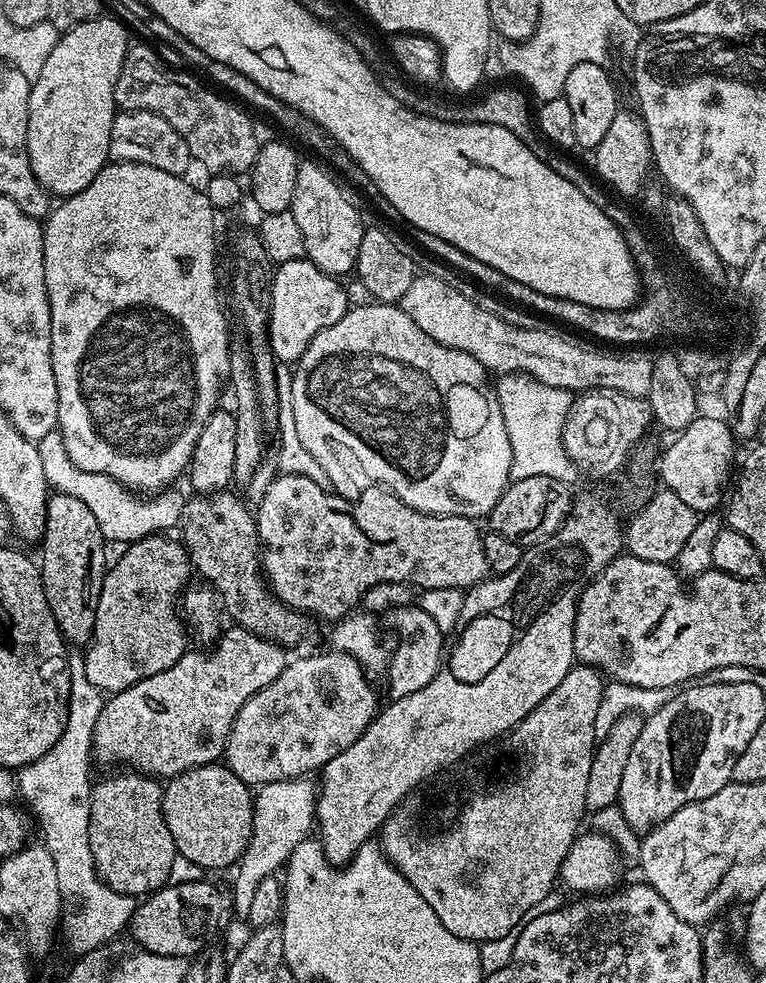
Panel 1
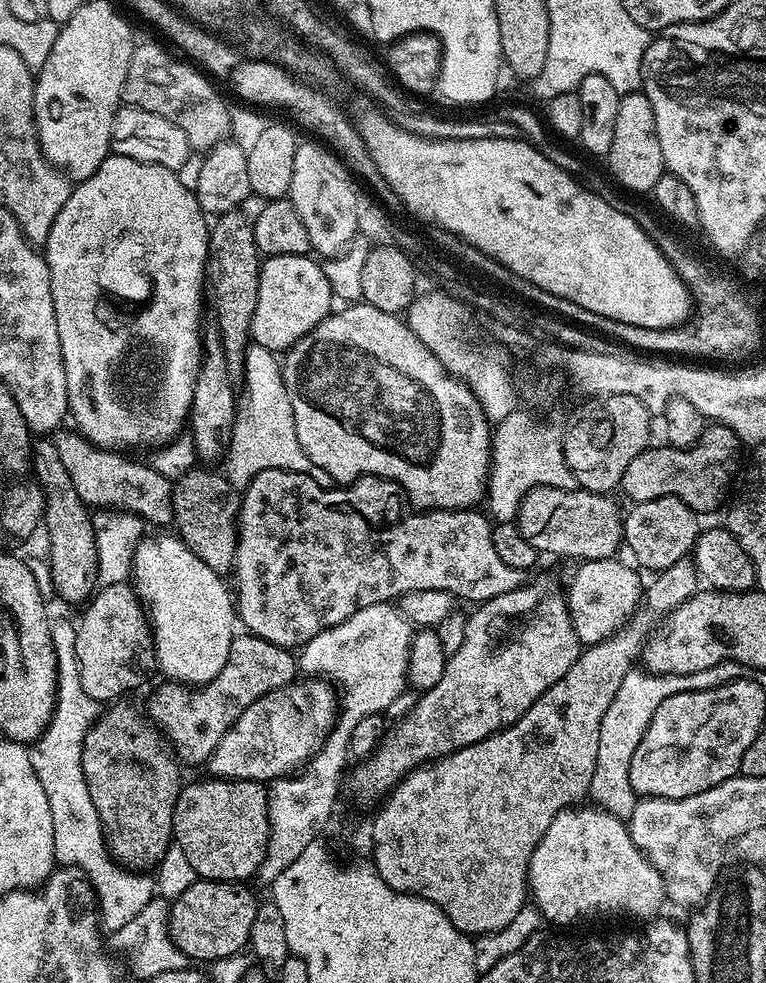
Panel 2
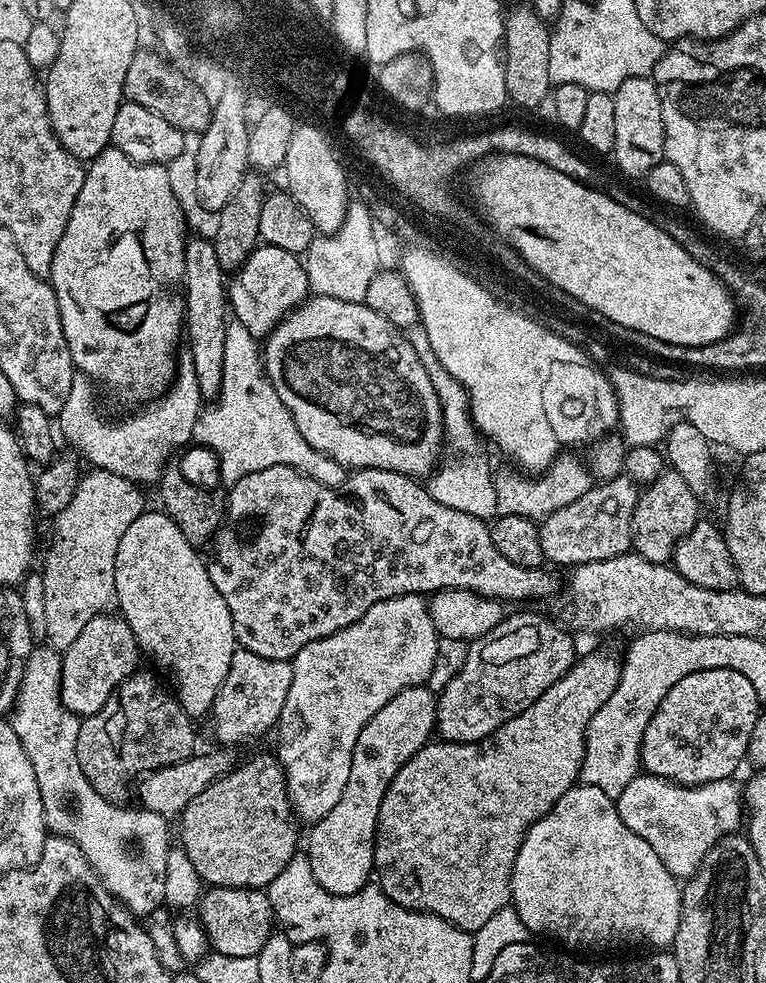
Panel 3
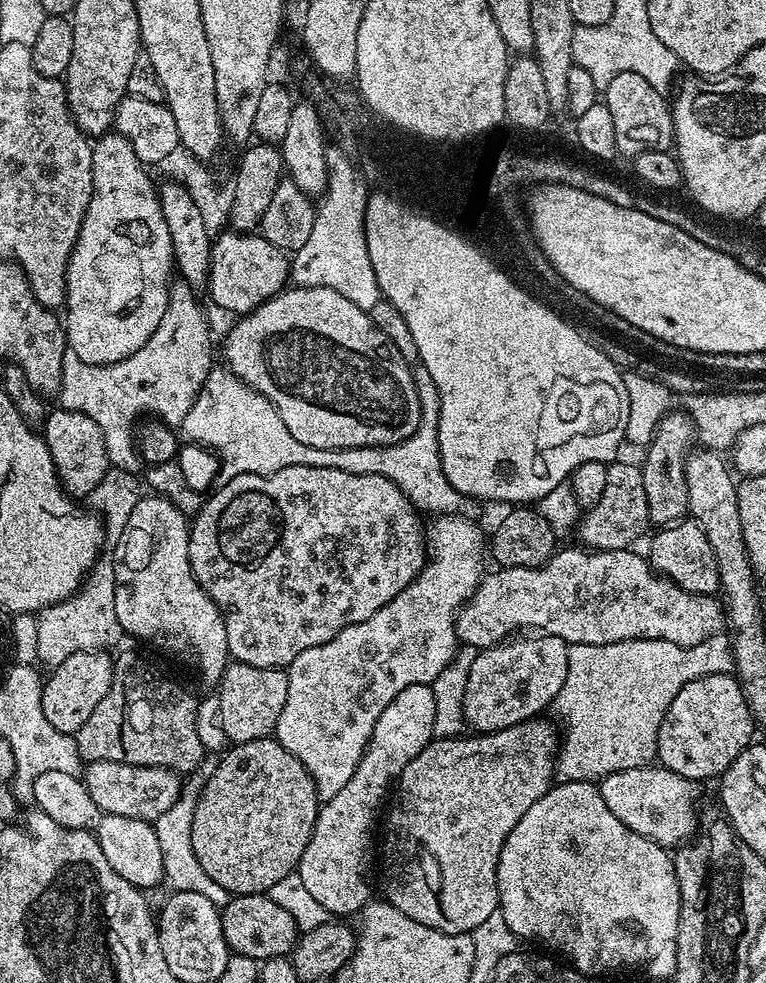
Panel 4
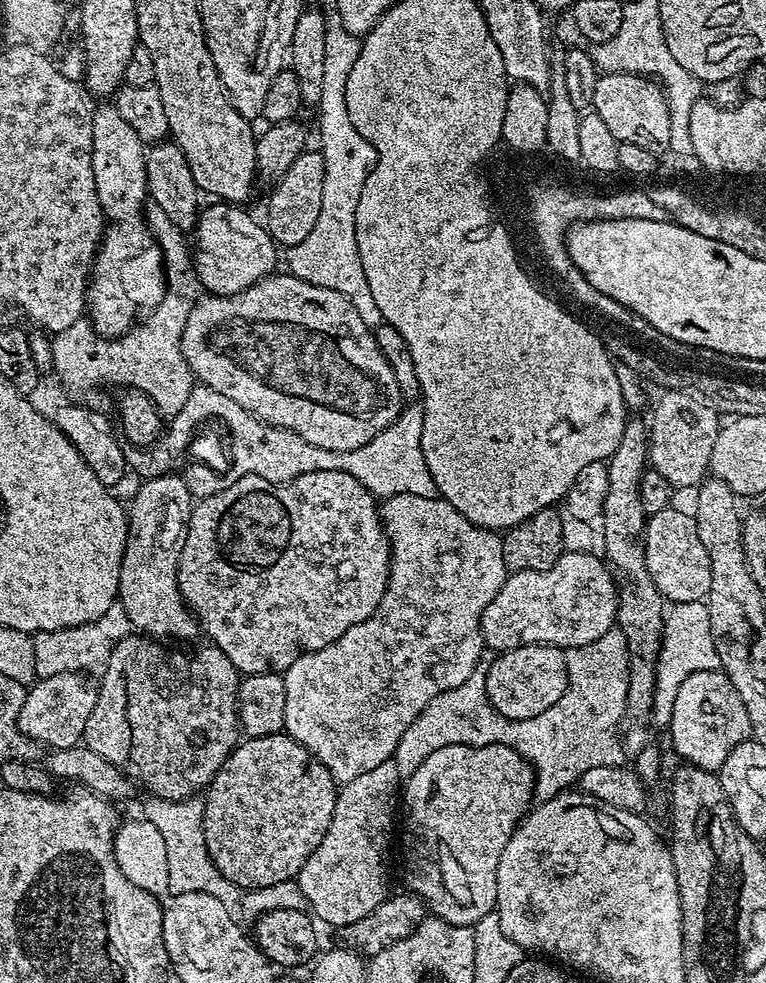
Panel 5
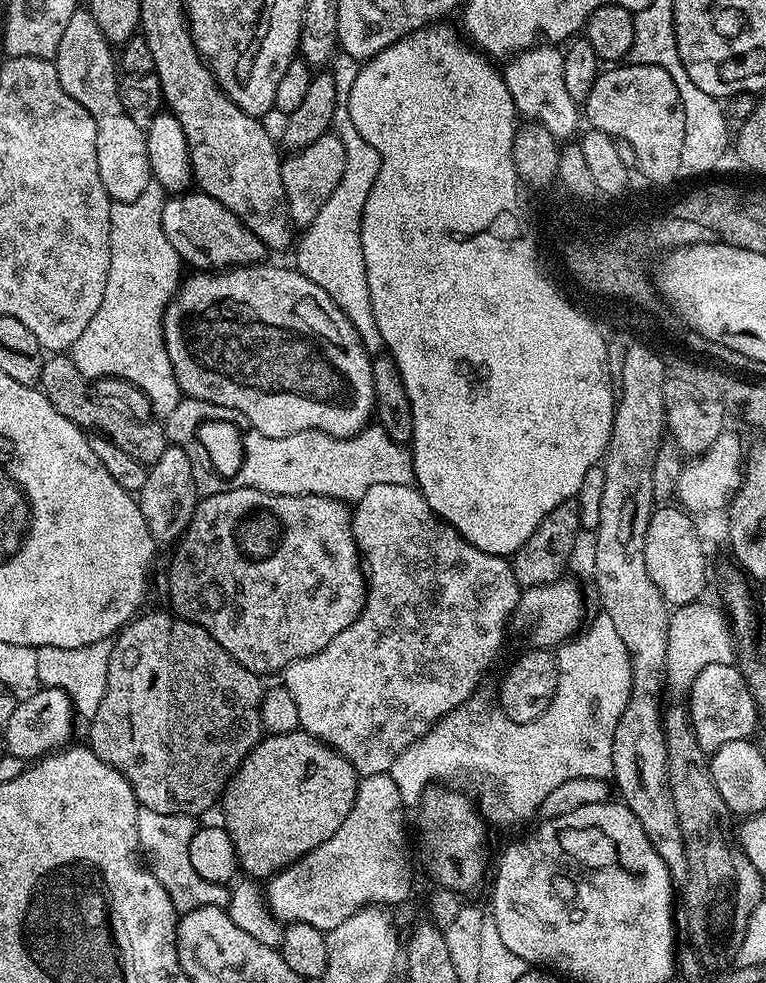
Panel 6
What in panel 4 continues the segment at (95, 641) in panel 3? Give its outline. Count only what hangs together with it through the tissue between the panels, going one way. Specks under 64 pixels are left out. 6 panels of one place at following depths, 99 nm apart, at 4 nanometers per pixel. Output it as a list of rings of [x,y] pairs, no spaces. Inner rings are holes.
[[[104,650],[94,652],[79,652],[70,654],[66,662],[62,662],[56,668],[51,669],[50,675],[44,680],[42,690],[42,714],[46,714],[50,726],[54,730],[74,734],[84,723],[90,714],[94,714],[94,706],[106,698],[106,694],[112,685],[113,657]]]

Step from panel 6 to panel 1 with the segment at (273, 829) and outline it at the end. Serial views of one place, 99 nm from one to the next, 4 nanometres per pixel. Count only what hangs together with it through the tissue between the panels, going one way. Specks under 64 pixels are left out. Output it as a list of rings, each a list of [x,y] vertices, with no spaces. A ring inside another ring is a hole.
[[[223,763],[203,764],[171,777],[163,785],[160,809],[177,853],[202,868],[228,868],[239,861],[252,836],[254,792]]]

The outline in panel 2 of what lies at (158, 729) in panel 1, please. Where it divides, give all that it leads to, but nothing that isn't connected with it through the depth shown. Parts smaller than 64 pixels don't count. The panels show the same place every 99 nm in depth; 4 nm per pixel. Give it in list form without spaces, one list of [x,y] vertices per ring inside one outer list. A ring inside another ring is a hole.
[[[236,634],[226,664],[208,684],[185,686],[164,682],[146,707],[147,715],[159,731],[168,737],[175,755],[185,765],[203,765],[222,742],[226,730],[244,713],[246,706],[258,702],[266,694],[293,683],[298,676],[298,660],[289,649],[274,646],[251,634]]]

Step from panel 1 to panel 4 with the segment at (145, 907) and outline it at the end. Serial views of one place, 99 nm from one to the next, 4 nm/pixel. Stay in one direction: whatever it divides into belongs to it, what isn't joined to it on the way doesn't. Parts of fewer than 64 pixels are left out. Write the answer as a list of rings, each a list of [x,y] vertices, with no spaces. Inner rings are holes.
[[[246,894],[232,896],[227,905],[222,908],[224,922],[224,937],[229,949],[235,955],[245,956],[257,962],[287,957],[295,947],[298,939],[298,929],[294,917],[282,910],[278,902],[274,902],[267,894]]]

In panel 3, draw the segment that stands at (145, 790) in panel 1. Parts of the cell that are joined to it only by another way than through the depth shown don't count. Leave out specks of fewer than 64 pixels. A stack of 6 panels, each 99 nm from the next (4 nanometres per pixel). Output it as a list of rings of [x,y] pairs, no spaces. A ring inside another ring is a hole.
[[[133,674],[124,683],[117,686],[110,699],[92,716],[83,717],[80,721],[78,738],[76,739],[76,753],[78,766],[82,766],[82,774],[94,786],[99,796],[116,798],[124,788],[124,783],[133,776],[139,777],[145,772],[152,772],[156,768],[164,768],[167,764],[177,764],[188,760],[194,754],[192,748],[196,744],[196,736],[192,733],[192,726],[188,722],[190,716],[181,706],[180,701],[167,688],[156,688],[156,684],[148,676]]]

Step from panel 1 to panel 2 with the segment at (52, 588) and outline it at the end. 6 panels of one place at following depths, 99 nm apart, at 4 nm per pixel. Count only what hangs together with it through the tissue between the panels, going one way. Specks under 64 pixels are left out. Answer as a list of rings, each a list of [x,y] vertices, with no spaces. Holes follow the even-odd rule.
[[[36,438],[31,441],[30,468],[31,471],[36,471],[35,483],[44,491],[42,528],[43,531],[48,531],[48,572],[52,575],[52,584],[62,599],[76,604],[80,599],[83,601],[98,584],[96,532],[92,529],[89,507],[78,490],[74,490],[74,482],[70,482],[70,474],[62,466],[62,458],[58,458],[53,439]]]

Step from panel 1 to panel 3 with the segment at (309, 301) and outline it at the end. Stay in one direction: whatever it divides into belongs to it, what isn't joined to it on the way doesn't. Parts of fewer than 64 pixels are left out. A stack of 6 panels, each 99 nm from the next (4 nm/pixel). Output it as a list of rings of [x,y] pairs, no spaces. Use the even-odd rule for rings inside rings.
[[[261,243],[231,277],[228,303],[231,315],[242,322],[252,336],[266,338],[288,313],[299,308],[309,296],[303,259],[290,250],[278,250],[278,246]]]

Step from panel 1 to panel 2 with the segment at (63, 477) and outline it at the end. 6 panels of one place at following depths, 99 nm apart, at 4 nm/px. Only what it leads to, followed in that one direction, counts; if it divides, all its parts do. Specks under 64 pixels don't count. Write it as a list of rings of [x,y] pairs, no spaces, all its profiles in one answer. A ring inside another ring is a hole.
[[[60,430],[55,433],[54,441],[58,450],[58,458],[62,458],[62,466],[70,474],[70,482],[74,482],[74,490],[88,506],[99,506],[104,510],[123,510],[133,516],[152,524],[173,523],[172,518],[172,485],[162,474],[145,463],[135,464],[127,460],[127,455],[116,450],[105,450],[88,443],[79,432]]]

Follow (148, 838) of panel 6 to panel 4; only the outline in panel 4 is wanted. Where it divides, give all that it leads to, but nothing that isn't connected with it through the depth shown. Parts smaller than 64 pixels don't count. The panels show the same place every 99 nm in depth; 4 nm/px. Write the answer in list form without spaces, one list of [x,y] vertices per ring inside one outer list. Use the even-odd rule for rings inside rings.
[[[212,750],[207,751],[199,763],[193,765],[193,769],[185,777],[180,789],[178,802],[170,806],[169,810],[159,816],[153,823],[153,828],[157,832],[160,851],[162,852],[164,875],[167,883],[172,884],[171,889],[177,892],[196,893],[205,895],[210,902],[214,902],[216,907],[223,908],[228,904],[230,893],[222,889],[218,882],[211,878],[206,870],[198,863],[198,858],[194,855],[193,842],[190,834],[193,830],[194,810],[197,809],[198,798],[202,790],[211,779],[211,775],[218,770],[221,765],[221,755]]]

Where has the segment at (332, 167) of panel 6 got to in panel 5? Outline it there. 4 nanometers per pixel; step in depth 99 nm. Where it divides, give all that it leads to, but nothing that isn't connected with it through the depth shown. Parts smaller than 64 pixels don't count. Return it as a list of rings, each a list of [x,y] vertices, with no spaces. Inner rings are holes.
[[[305,150],[301,156],[282,174],[282,178],[271,189],[272,197],[268,200],[268,220],[266,227],[272,241],[281,249],[287,250],[298,246],[298,242],[304,241],[306,234],[314,230],[314,222],[318,222],[318,213],[322,211],[322,180],[324,178],[324,155],[318,150]]]

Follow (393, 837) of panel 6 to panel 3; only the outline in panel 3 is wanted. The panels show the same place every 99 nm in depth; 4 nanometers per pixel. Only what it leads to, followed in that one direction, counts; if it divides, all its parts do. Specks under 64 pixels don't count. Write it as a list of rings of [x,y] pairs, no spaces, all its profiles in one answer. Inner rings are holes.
[[[414,684],[411,688],[404,688],[358,734],[358,742],[354,742],[354,754],[350,758],[350,778],[346,778],[346,786],[342,790],[342,798],[334,805],[334,810],[326,814],[326,818],[315,821],[311,825],[312,833],[308,836],[308,853],[306,859],[318,886],[322,886],[330,894],[345,896],[354,894],[359,888],[365,887],[369,883],[374,872],[372,855],[376,845],[376,819],[378,810],[382,804],[382,798],[386,794],[388,784],[402,770],[402,766],[418,750],[422,750],[425,744],[433,739],[436,728],[436,701],[437,693],[424,684]]]

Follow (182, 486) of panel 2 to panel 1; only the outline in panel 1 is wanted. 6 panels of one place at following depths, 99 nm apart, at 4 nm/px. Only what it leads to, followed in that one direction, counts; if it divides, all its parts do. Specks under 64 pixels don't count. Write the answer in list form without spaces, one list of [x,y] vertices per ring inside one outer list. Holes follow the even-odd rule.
[[[225,490],[222,492],[217,492],[215,494],[196,494],[193,495],[191,499],[185,503],[184,506],[184,518],[182,521],[182,529],[184,528],[184,536],[182,535],[182,543],[184,549],[188,551],[188,558],[192,561],[192,567],[194,569],[195,575],[197,577],[201,576],[201,581],[207,582],[214,589],[215,595],[218,597],[219,603],[228,611],[228,616],[233,625],[245,628],[247,632],[252,632],[256,636],[261,636],[263,640],[272,640],[275,644],[281,646],[289,646],[288,644],[300,644],[308,635],[312,632],[312,624],[314,624],[313,617],[296,611],[295,608],[286,607],[282,601],[277,600],[275,596],[272,595],[266,581],[264,578],[263,571],[260,566],[260,539],[258,538],[258,530],[256,529],[256,518],[251,507],[247,508],[238,497],[235,496],[235,491]]]

